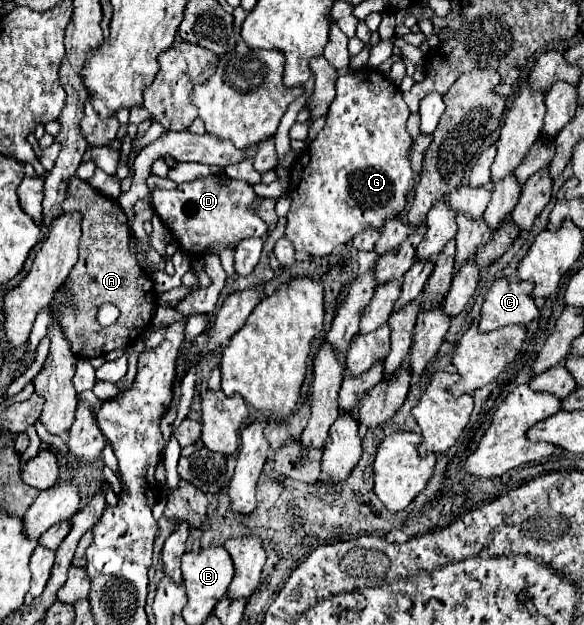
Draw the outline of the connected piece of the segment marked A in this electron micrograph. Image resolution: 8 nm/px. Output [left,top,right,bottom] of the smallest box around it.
[51,176,157,358]

